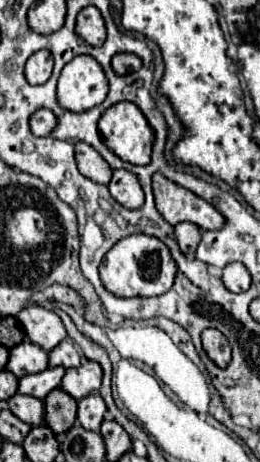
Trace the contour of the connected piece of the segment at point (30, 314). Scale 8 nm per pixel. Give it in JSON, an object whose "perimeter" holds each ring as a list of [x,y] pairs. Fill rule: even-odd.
{"perimeter":[[[39,305],[25,307],[17,315],[17,319],[23,325],[23,331],[31,339],[31,343],[43,347],[45,351],[51,351],[61,339],[67,337],[67,331],[65,331],[59,315],[55,311],[43,309]]]}

